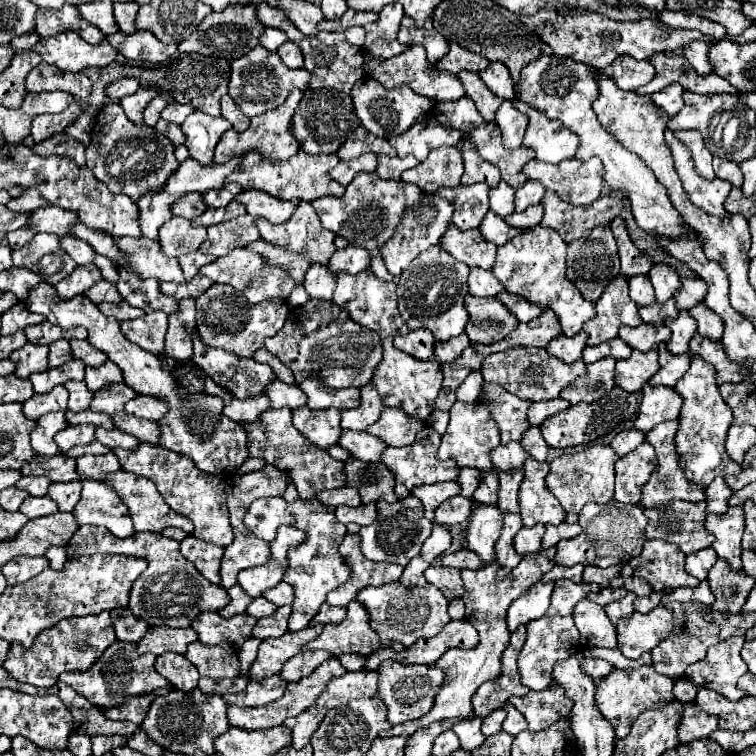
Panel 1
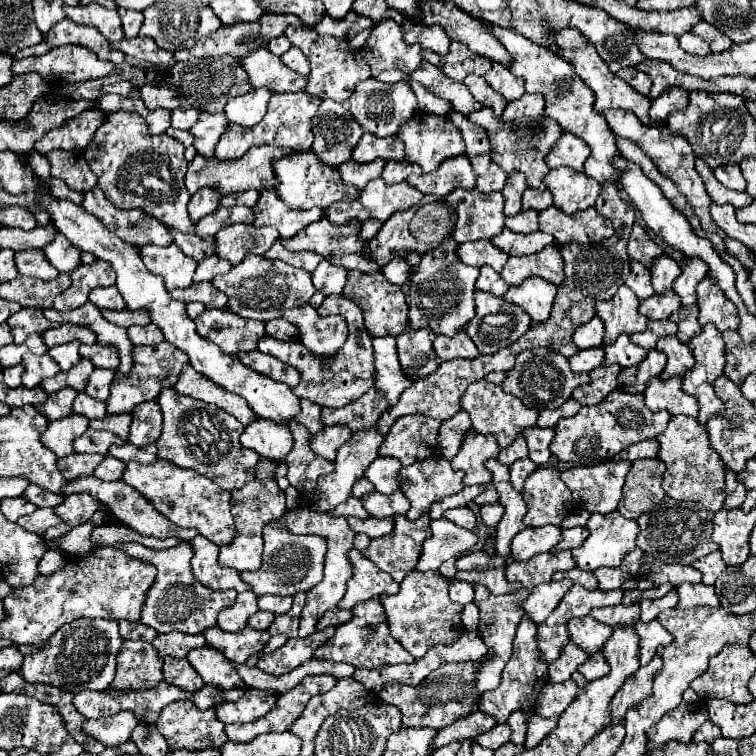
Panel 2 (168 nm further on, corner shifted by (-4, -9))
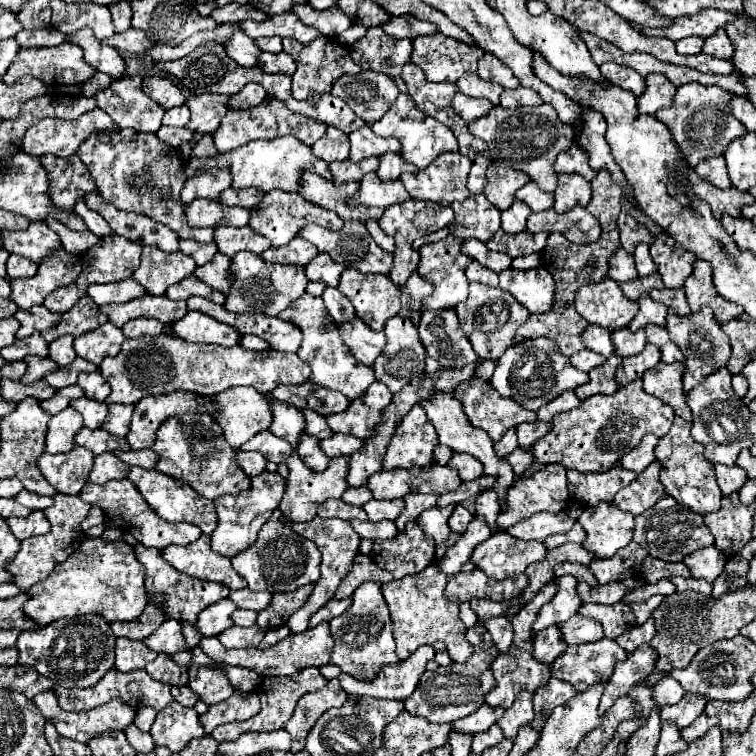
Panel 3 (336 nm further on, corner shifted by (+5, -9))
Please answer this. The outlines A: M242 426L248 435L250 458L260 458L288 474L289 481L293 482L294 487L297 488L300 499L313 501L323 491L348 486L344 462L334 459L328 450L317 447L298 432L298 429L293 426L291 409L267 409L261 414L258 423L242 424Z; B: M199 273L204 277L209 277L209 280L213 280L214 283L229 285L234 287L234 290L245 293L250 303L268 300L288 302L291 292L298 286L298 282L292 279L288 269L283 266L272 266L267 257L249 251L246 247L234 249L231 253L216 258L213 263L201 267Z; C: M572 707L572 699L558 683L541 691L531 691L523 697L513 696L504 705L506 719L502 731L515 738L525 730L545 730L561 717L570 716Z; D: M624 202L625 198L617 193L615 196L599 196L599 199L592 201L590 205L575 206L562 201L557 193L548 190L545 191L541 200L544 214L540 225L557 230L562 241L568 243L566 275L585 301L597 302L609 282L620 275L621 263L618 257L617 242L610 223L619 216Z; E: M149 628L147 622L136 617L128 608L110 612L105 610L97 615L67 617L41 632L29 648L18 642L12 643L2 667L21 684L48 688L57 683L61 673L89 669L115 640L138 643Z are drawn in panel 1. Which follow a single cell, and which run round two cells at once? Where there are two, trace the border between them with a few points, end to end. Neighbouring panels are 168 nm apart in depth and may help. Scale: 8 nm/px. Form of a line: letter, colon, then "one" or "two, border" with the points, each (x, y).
A: one
B: one
C: two, border (508, 703), (510, 702), (521, 713), (528, 729)
D: two, border (609, 225), (598, 226), (585, 238), (572, 240), (568, 244)
E: two, border (110, 612), (112, 629), (117, 639)

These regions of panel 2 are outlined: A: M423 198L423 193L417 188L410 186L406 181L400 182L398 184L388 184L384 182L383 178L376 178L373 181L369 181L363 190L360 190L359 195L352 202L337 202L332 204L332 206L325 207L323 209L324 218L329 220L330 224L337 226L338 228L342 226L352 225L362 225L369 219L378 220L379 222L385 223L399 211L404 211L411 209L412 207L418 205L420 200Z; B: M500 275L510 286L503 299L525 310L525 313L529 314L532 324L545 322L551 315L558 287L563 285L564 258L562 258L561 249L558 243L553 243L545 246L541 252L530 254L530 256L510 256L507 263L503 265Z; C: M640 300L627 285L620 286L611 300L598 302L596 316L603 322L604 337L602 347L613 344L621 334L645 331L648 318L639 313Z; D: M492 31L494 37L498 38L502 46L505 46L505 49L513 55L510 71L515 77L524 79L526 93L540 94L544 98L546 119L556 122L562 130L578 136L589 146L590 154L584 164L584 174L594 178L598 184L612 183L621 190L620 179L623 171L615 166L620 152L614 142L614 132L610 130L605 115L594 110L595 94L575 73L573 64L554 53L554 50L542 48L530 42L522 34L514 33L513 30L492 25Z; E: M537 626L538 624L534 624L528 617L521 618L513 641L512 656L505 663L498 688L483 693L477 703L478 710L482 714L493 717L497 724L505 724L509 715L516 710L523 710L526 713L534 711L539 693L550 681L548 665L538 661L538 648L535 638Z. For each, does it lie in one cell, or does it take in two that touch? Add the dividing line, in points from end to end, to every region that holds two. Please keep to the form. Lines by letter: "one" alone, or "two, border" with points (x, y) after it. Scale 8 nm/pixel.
A: one
B: two, border (510, 286), (519, 285), (528, 277), (537, 276), (557, 287)
C: one
D: one
E: one

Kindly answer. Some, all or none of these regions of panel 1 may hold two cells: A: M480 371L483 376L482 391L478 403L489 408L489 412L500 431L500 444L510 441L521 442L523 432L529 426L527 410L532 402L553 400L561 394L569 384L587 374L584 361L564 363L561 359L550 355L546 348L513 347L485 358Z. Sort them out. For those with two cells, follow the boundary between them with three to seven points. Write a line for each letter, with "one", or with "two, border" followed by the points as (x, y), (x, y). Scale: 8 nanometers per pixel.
A: two, border (484, 381), (491, 380), (496, 382), (520, 398), (531, 402)

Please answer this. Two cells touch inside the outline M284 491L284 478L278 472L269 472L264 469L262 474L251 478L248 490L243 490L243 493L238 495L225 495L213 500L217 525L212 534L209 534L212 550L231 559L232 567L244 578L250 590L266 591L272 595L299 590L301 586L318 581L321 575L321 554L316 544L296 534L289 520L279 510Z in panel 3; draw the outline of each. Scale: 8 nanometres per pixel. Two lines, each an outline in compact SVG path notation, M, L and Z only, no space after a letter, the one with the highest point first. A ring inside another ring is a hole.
M264 469L262 474L251 478L248 490L243 490L243 493L238 495L225 495L213 500L217 525L212 534L209 534L212 550L231 559L242 550L247 550L252 546L258 539L262 525L268 522L272 513L279 508L284 491L284 478L278 472L269 472Z
M276 508L268 522L262 525L256 542L231 558L232 567L244 578L250 590L266 591L272 595L293 592L301 586L315 583L321 575L320 563L321 554L316 544L296 534L279 508Z

